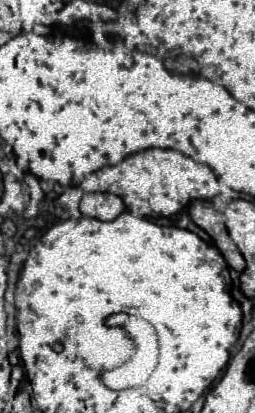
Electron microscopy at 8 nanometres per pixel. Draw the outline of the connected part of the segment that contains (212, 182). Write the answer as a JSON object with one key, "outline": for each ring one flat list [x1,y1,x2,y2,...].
{"outline":[[147,149,123,159,117,165,101,167,99,171,87,175,81,183,81,189,85,193,115,193,123,199,129,213,137,213,145,219,155,219,181,212,193,199,211,199,219,195,219,181,207,165,191,161,191,157,185,153,173,149]]}

